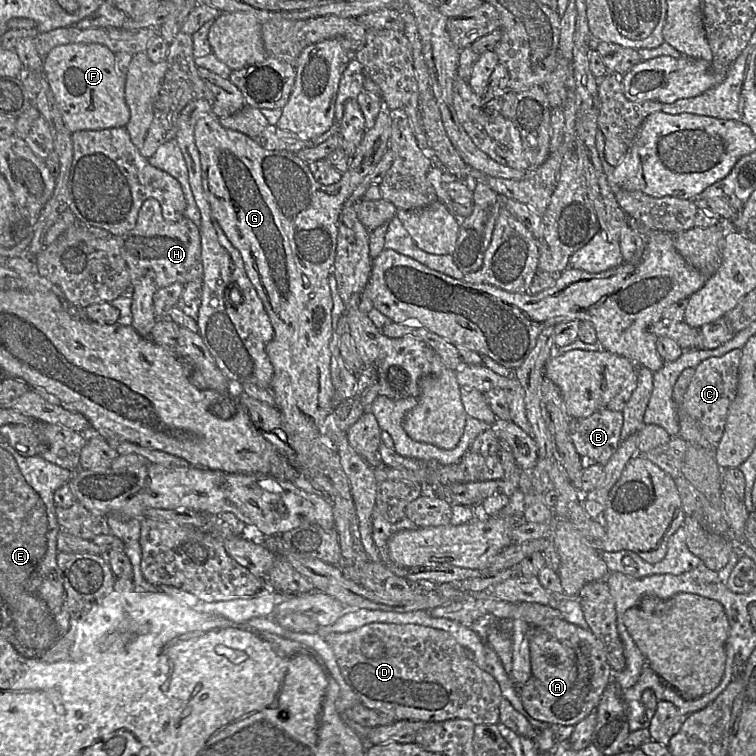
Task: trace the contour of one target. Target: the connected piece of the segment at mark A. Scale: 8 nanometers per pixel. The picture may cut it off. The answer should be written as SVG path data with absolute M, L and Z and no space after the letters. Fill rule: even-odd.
M605 581L585 585L575 597L579 602L588 629L564 619L555 619L543 627L530 626L529 653L532 677L518 687L521 702L530 718L548 724L575 726L593 713L607 685L625 668L624 646L617 628L617 612L613 596Z

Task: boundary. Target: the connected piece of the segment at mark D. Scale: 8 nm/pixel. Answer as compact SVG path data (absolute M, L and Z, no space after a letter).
M376 622L350 632L329 633L323 638L334 652L343 679L369 709L398 721L465 719L475 725L499 723L499 706L504 699L499 683L468 658L464 648L445 631L417 624Z

